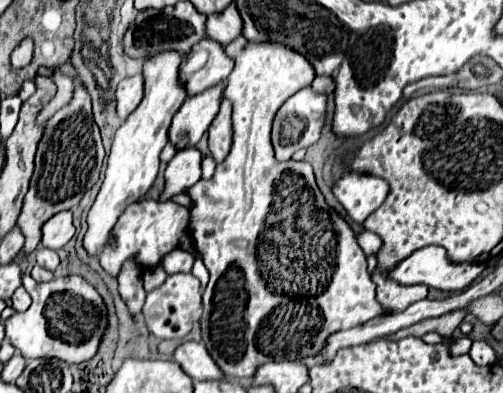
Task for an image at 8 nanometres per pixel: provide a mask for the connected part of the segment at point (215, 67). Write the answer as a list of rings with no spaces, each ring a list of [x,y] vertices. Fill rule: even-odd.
[[[203,39],[199,41],[201,49],[209,51],[209,59],[205,63],[205,67],[201,67],[197,73],[193,75],[181,75],[179,81],[185,85],[187,95],[199,95],[205,89],[217,85],[217,83],[225,83],[229,73],[233,71],[233,61],[223,53],[223,47],[211,39]]]

